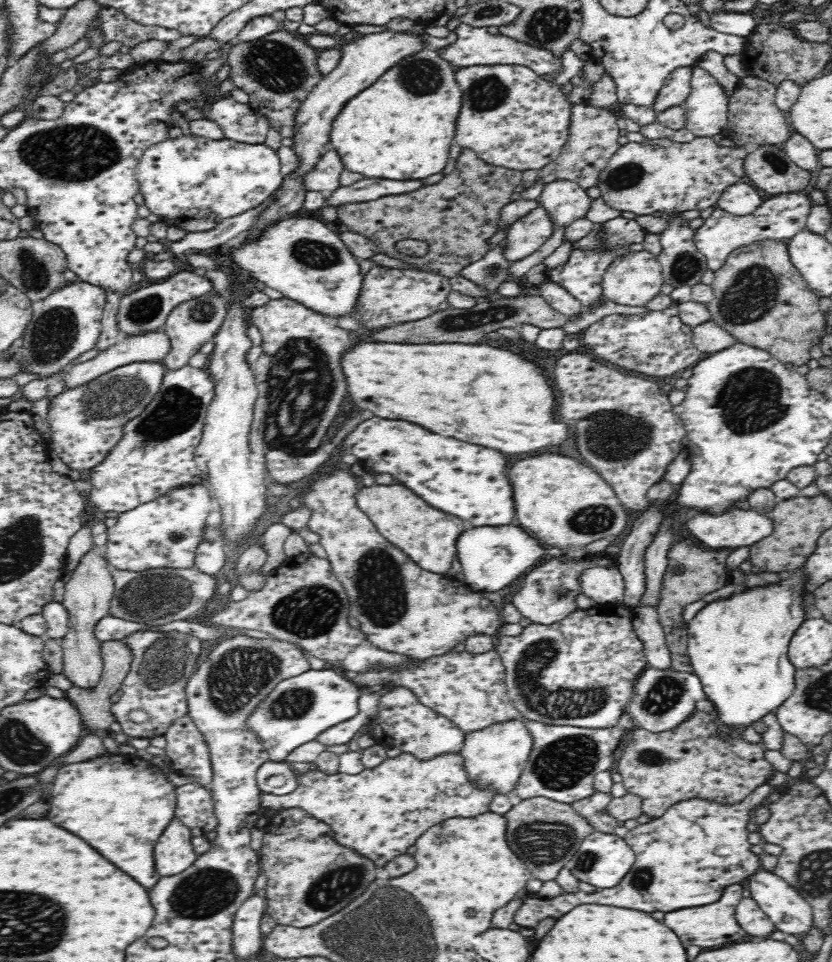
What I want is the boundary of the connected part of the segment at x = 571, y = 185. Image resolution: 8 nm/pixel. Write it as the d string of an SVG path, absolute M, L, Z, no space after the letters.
M556 180L555 182L548 182L548 184L544 183L544 188L542 188L538 203L550 213L550 219L552 219L552 223L554 223L554 232L552 232L552 236L550 236L545 244L534 252L534 254L514 262L510 261L507 272L504 272L507 273L507 280L517 282L519 278L531 272L537 264L544 263L544 260L562 244L566 234L566 228L568 228L574 220L585 216L591 202L592 200L588 198L586 190L582 189L576 182Z

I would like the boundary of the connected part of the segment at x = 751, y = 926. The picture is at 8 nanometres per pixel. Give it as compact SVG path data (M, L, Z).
M743 897L741 902L736 906L736 918L740 922L743 930L747 935L752 935L761 939L775 932L775 925L771 922L770 917L758 906L754 898Z

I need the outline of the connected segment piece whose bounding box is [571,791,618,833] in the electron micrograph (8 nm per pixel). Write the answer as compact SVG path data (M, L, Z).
M596 791L592 796L572 802L574 810L577 810L590 824L594 830L603 833L613 833L618 826L618 819L608 813L608 804L613 799L612 793Z

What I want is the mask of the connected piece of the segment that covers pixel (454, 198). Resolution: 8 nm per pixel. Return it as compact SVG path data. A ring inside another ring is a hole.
M462 150L460 156L456 158L454 172L450 176L442 178L438 184L422 186L418 190L402 194L402 198L400 198L400 194L392 194L392 196L380 197L370 202L354 202L354 204L338 206L338 224L346 224L352 231L374 241L382 254L414 265L422 265L428 269L428 272L438 273L449 279L460 275L461 271L469 264L474 264L486 256L486 251L491 246L486 245L485 242L498 231L497 220L500 211L510 202L510 196L514 189L522 184L521 174L520 170L489 165L476 156L476 152L472 152L472 150ZM406 238L425 241L429 245L429 251L420 257L406 255L398 251L396 244Z

